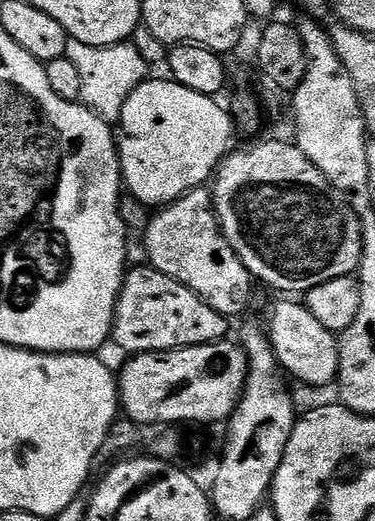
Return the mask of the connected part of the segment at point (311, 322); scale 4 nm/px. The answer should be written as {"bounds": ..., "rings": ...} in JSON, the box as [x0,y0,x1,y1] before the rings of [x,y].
{"bounds":[270,302,340,387],"rings":[[[301,302],[278,303],[270,311],[270,348],[276,353],[278,366],[291,380],[299,379],[310,387],[326,387],[338,378],[340,353],[338,352],[339,336],[324,329],[312,313]]]}

